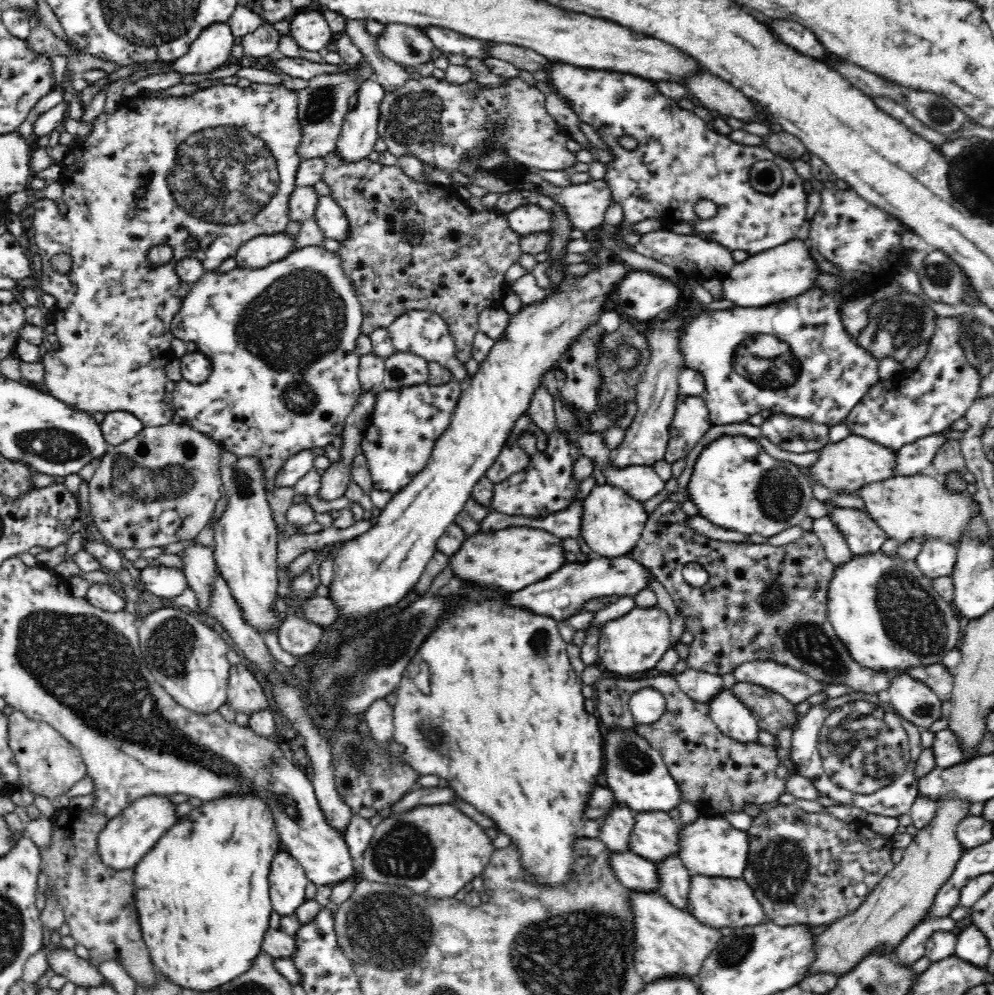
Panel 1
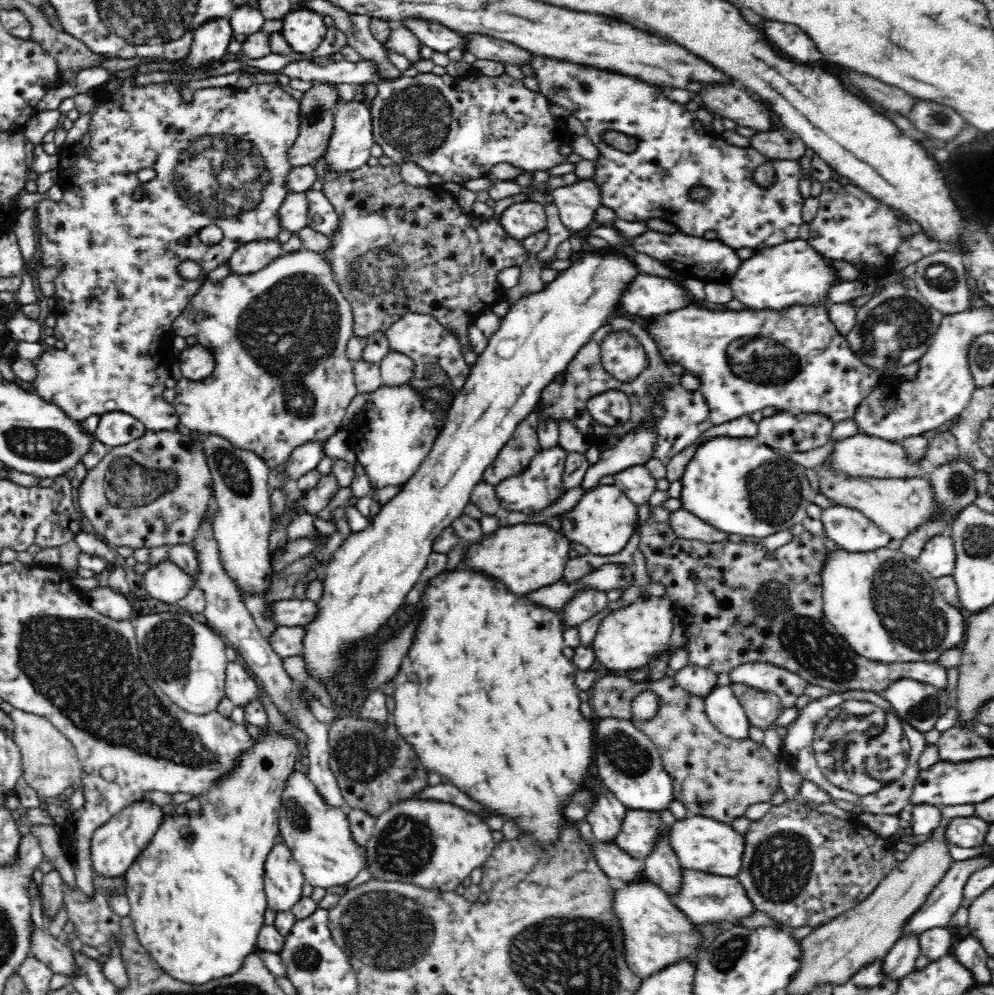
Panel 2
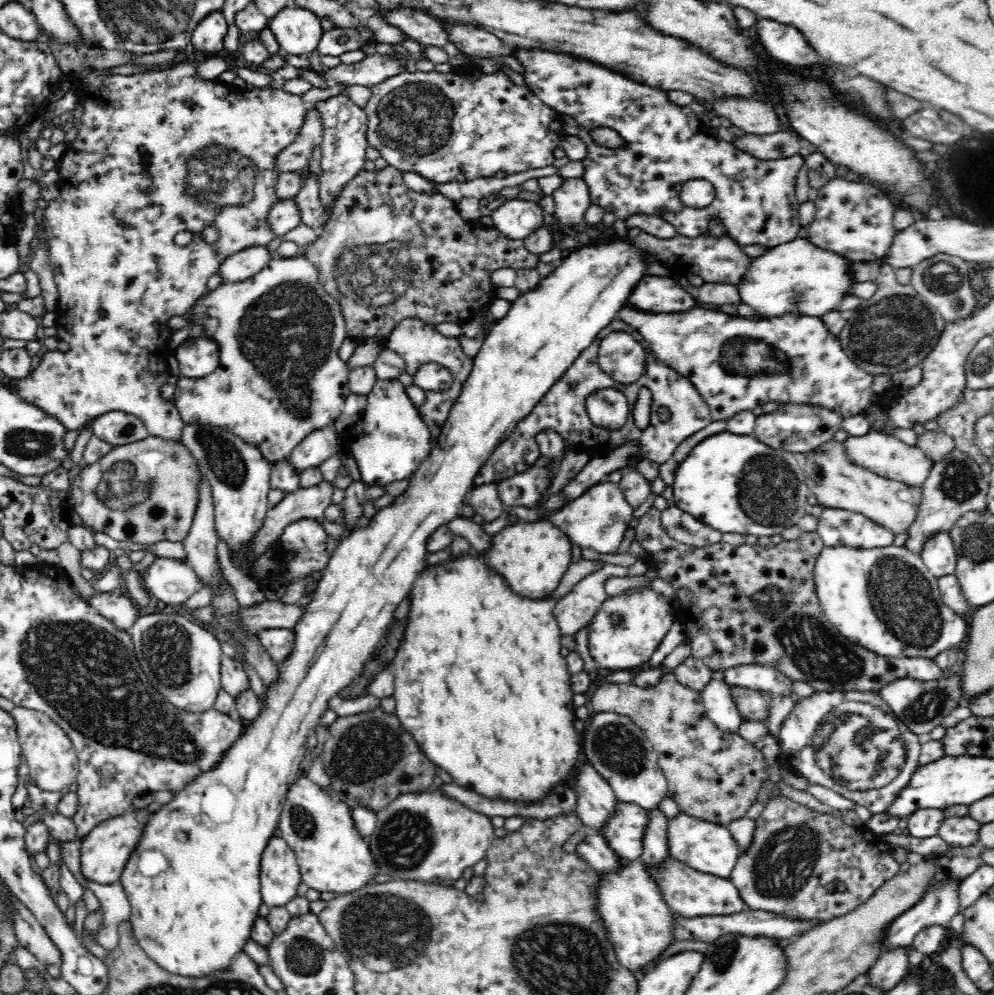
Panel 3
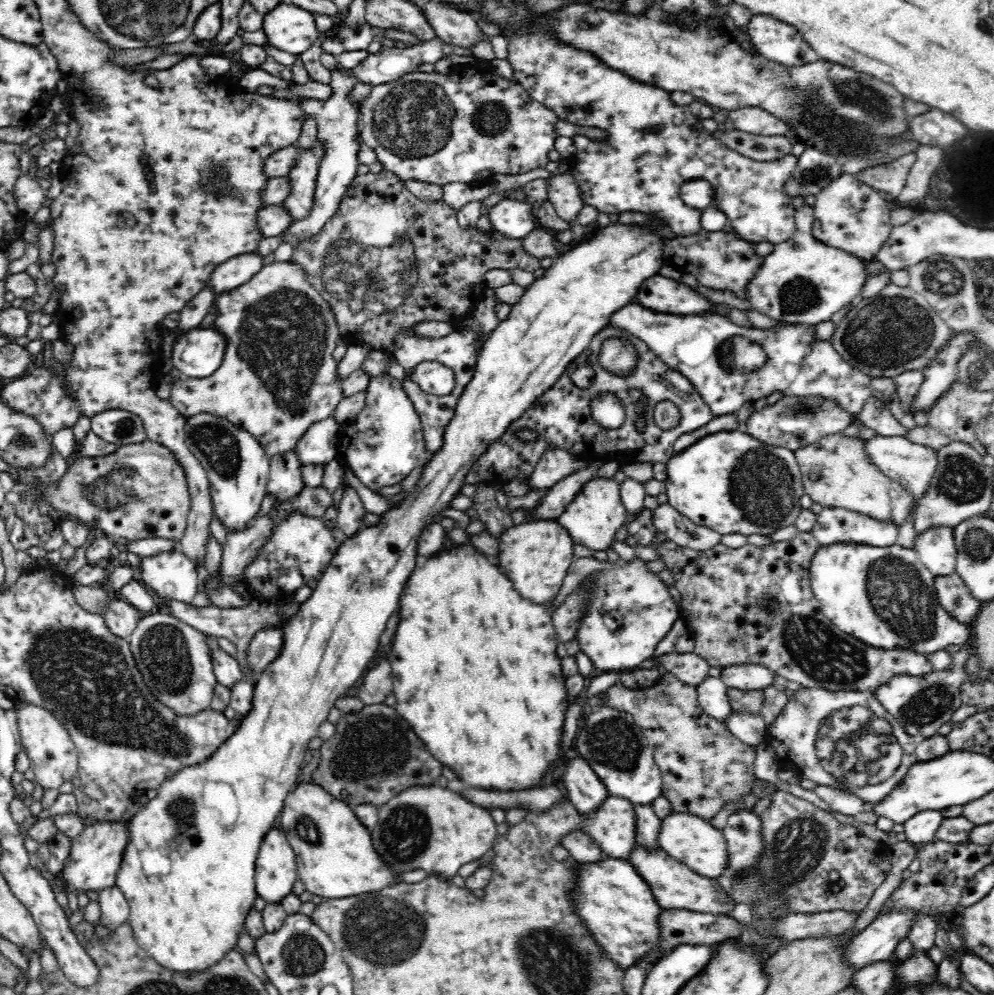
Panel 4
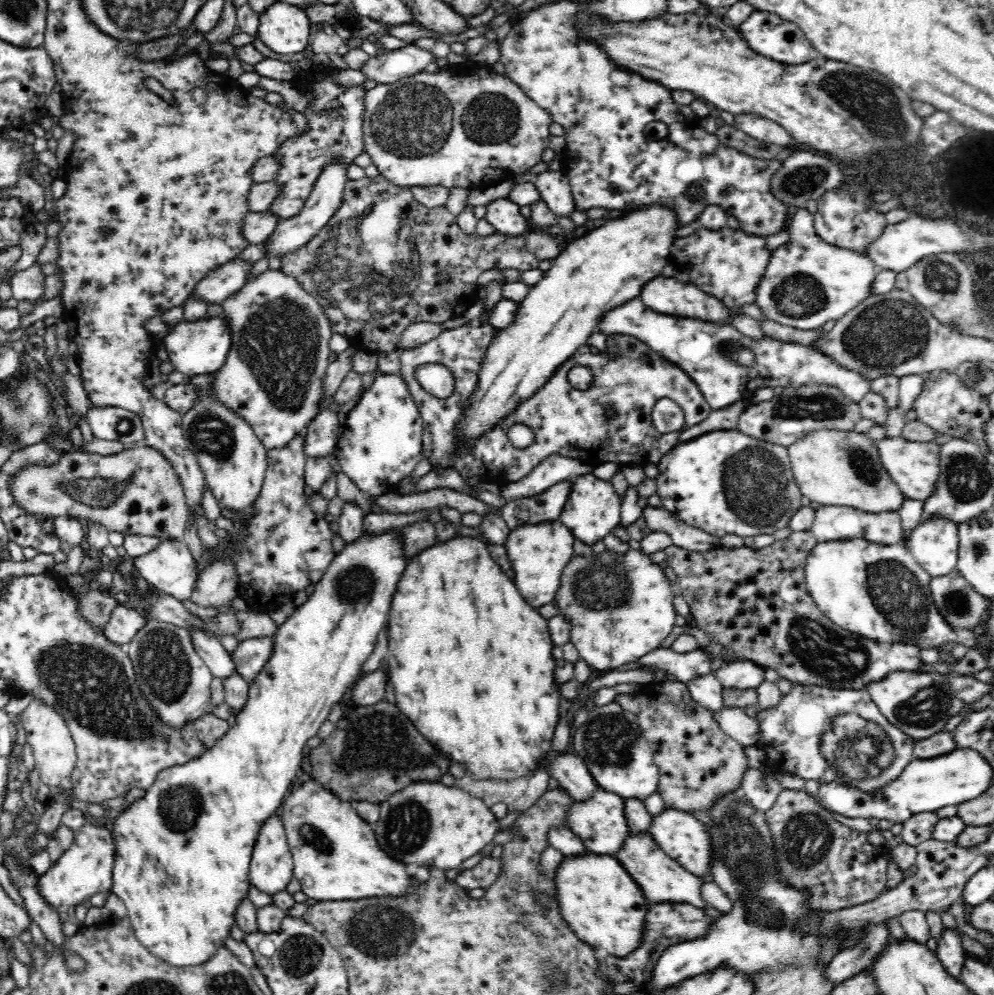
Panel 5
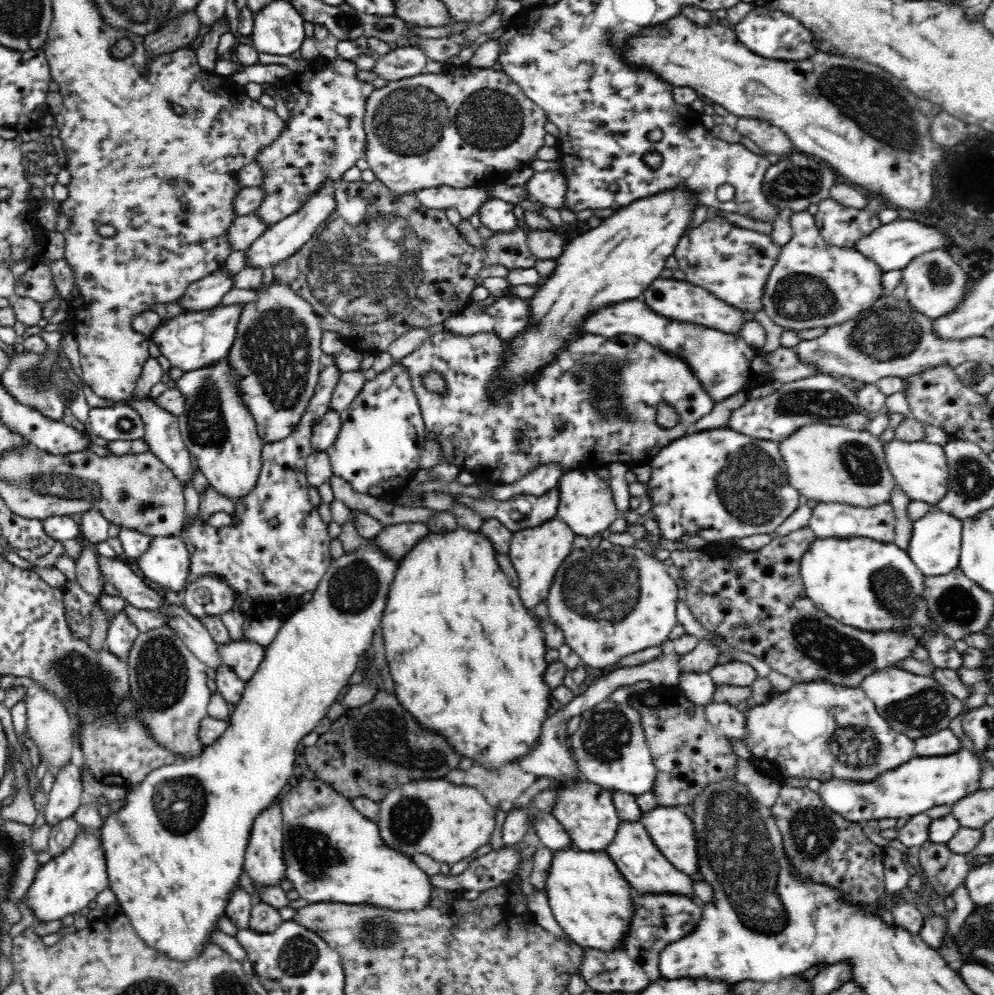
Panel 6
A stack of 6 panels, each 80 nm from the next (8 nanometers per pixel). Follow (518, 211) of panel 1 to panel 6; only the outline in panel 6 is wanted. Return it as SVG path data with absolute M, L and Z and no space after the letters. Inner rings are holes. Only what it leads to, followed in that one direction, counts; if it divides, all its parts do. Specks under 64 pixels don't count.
M488 199L478 206L476 214L483 226L495 233L506 232L518 228L518 220L514 215L515 205L500 199Z

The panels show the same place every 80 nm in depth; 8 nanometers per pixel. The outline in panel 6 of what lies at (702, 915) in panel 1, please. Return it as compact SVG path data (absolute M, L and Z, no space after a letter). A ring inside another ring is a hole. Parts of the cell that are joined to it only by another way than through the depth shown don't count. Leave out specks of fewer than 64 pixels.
M620 820L616 828L616 836L604 850L619 869L620 875L630 884L633 890L639 892L681 892L688 897L694 896L692 878L676 871L676 868L666 859L653 844L648 831L640 820Z

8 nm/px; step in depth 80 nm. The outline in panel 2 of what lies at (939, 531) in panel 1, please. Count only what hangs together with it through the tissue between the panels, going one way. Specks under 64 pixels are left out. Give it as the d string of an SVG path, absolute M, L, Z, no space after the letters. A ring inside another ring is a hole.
M831 452L824 460L812 468L818 479L818 494L824 495L835 503L834 506L844 506L858 510L866 515L876 526L887 532L893 539L906 538L914 528L918 528L935 510L932 485L924 477L919 479L883 479L871 476L848 476L836 472L831 466Z

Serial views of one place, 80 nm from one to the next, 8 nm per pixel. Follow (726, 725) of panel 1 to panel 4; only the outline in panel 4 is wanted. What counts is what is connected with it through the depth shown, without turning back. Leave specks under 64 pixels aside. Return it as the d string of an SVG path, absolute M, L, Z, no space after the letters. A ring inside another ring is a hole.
M706 676L700 684L694 686L696 698L706 714L726 720L728 714L732 712L730 699L728 699L728 687L722 682L720 677Z

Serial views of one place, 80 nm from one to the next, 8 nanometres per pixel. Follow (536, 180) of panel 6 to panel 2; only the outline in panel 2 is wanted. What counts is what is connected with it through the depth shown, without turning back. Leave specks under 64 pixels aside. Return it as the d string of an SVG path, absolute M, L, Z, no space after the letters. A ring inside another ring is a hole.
M582 179L572 184L548 190L544 183L541 185L543 192L554 196L553 202L560 220L571 232L582 234L588 229L588 224L594 222L594 212L600 208L600 189L594 181Z

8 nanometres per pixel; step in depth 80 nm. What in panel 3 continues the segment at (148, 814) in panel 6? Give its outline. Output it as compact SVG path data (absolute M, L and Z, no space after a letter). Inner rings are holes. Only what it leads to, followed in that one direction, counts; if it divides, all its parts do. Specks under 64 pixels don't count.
M628 234L623 237L618 235L603 237L586 245L579 245L572 250L564 258L556 263L556 268L548 273L546 277L540 280L534 289L524 292L517 298L505 314L504 318L496 321L488 334L485 337L483 345L476 353L473 360L472 374L466 379L466 382L462 388L459 398L455 401L455 404L448 415L448 420L443 425L440 438L438 442L433 443L433 449L430 454L422 461L422 464L416 469L410 479L408 490L401 496L396 497L396 501L390 506L380 509L368 523L368 526L361 527L358 530L350 532L350 534L339 541L338 546L332 553L326 568L318 580L317 588L310 595L310 602L304 606L304 614L300 616L300 620L294 624L294 648L292 652L284 658L281 662L278 662L278 676L276 680L272 680L270 684L264 684L264 696L258 698L258 704L260 704L260 714L254 718L245 722L245 728L240 738L236 742L232 742L232 746L222 754L220 762L216 766L212 766L210 770L206 772L200 772L198 776L194 776L192 780L188 780L184 784L184 788L180 790L170 790L171 799L167 803L160 804L159 809L146 816L144 824L142 824L142 835L139 844L132 852L131 858L128 859L128 863L125 865L124 871L120 876L118 883L123 887L124 892L131 905L131 916L129 922L132 925L134 937L136 941L142 947L142 950L159 966L164 968L164 971L168 971L172 974L201 978L208 977L217 971L224 971L234 960L234 956L238 952L242 952L246 940L251 938L250 928L254 920L259 916L258 910L260 904L263 903L262 895L260 894L261 885L259 882L260 877L260 859L263 856L264 850L267 848L268 841L270 841L275 833L278 833L277 826L279 825L280 815L286 800L288 789L296 782L298 776L298 770L307 762L310 749L307 746L306 739L315 732L320 726L320 719L324 713L329 709L329 700L335 697L339 692L350 686L354 679L362 673L364 665L368 660L371 660L373 656L377 655L380 644L384 642L388 624L393 622L394 612L398 608L398 604L408 597L408 592L412 588L412 582L418 578L420 572L422 572L425 566L426 554L426 542L428 542L428 536L438 529L438 526L446 525L452 518L460 516L461 509L467 504L466 494L470 493L474 486L472 480L474 480L476 474L478 474L478 468L484 464L490 458L494 448L500 443L504 443L514 431L516 424L519 424L530 412L536 407L536 404L540 403L540 400L546 395L546 392L558 382L558 379L568 371L568 368L578 359L580 353L585 351L589 345L596 340L599 331L602 331L605 326L608 326L614 318L616 313L622 309L626 304L629 296L632 294L633 288L648 275L647 270L649 266L656 261L649 252L638 248L631 240L631 236Z

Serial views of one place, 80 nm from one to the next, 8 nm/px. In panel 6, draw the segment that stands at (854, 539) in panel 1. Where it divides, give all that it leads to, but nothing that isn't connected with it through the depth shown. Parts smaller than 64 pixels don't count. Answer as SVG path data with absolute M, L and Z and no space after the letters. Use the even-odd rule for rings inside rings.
M819 503L808 520L810 530L816 538L848 538L866 537L884 543L892 543L896 536L896 517L889 503L878 504L874 507L863 508L845 503Z

